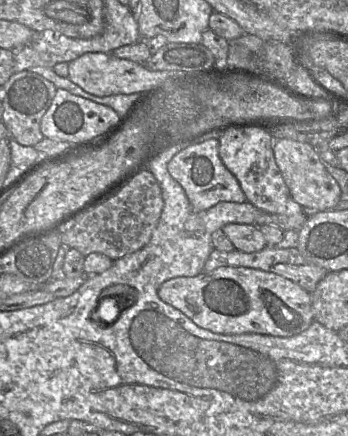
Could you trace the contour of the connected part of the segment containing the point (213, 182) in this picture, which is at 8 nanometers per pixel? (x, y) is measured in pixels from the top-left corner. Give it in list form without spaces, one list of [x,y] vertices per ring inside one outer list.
[[[209,139],[178,152],[168,164],[168,172],[182,186],[196,211],[205,211],[220,202],[244,203],[246,196],[237,178],[223,164],[219,140]]]

